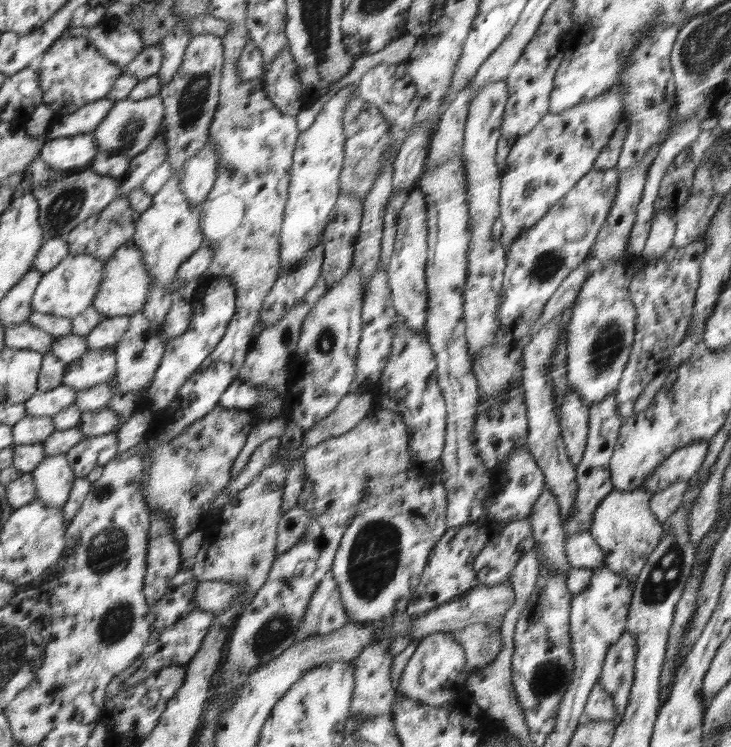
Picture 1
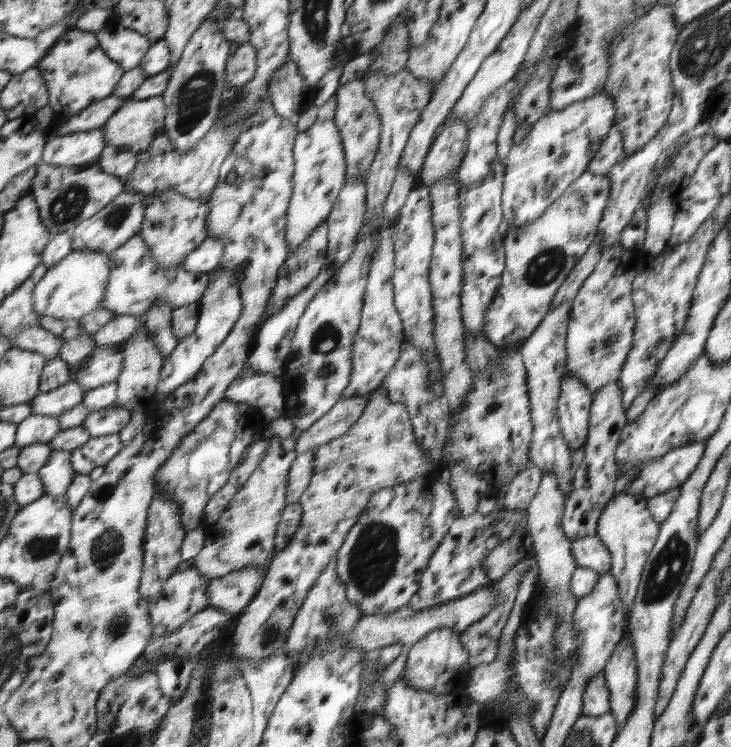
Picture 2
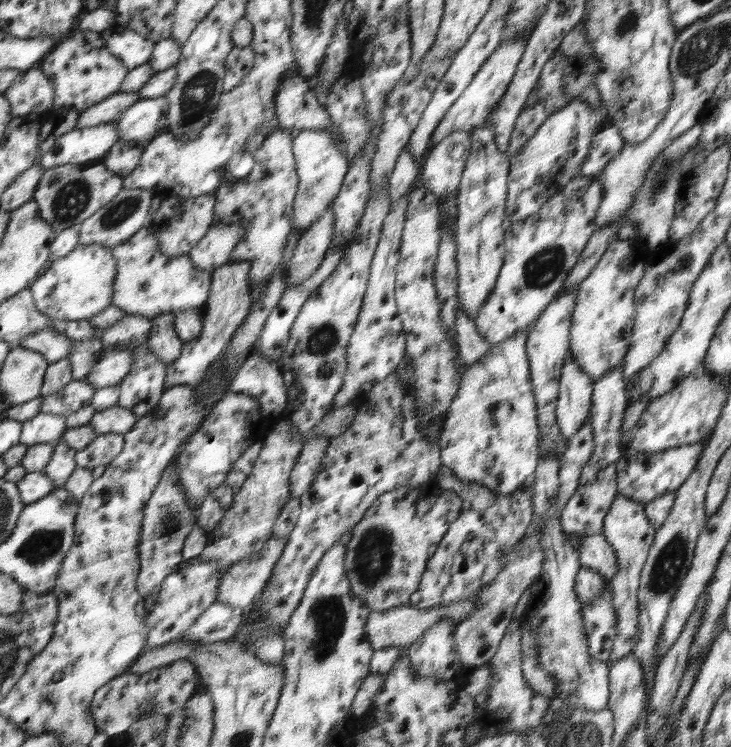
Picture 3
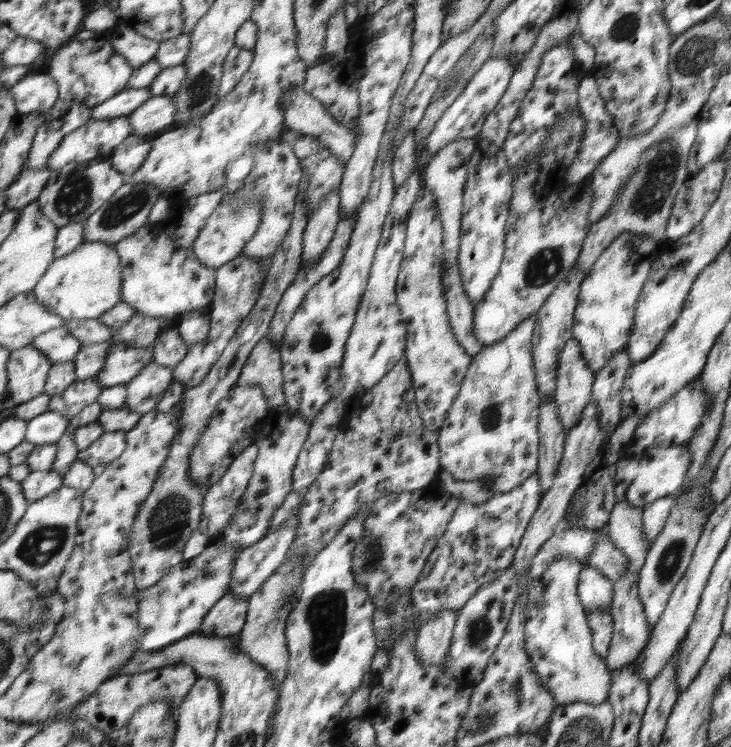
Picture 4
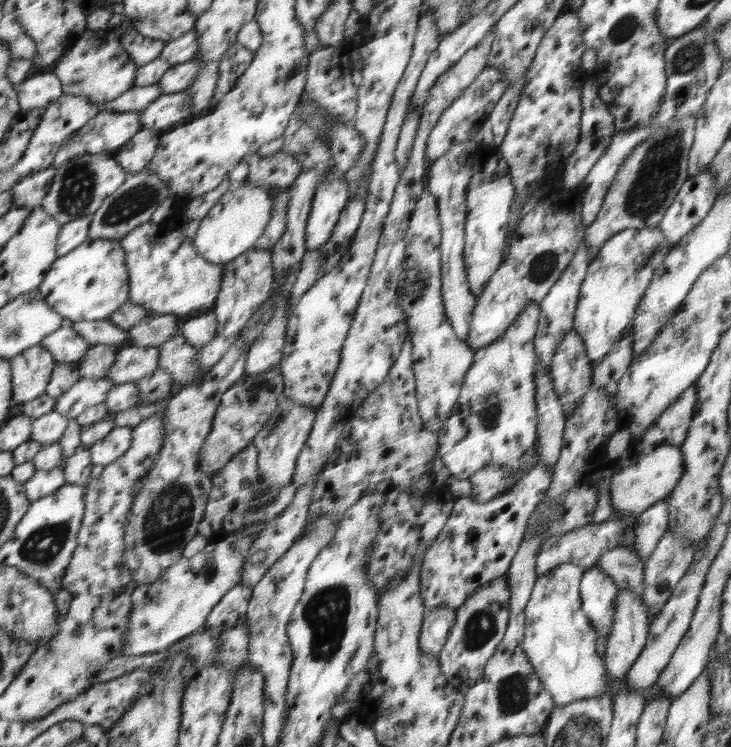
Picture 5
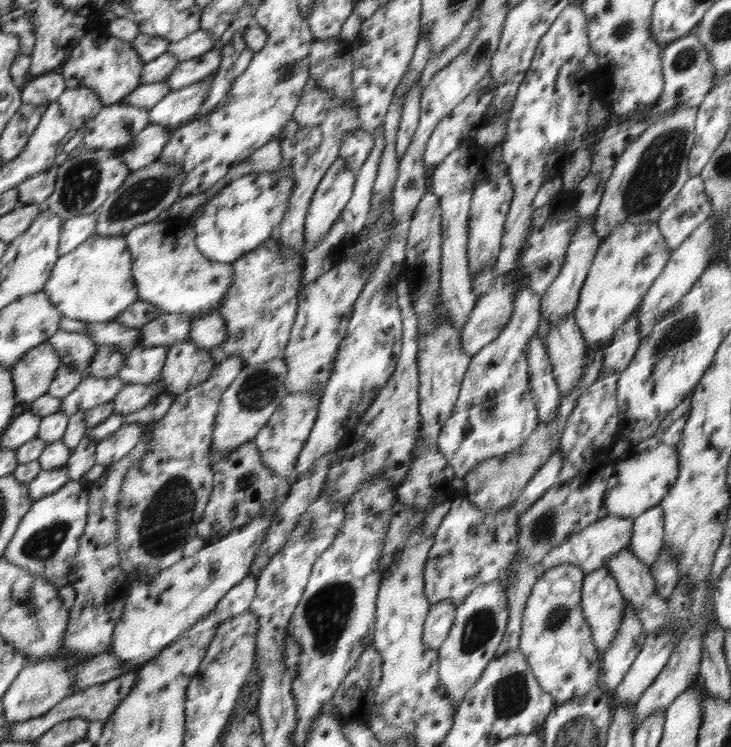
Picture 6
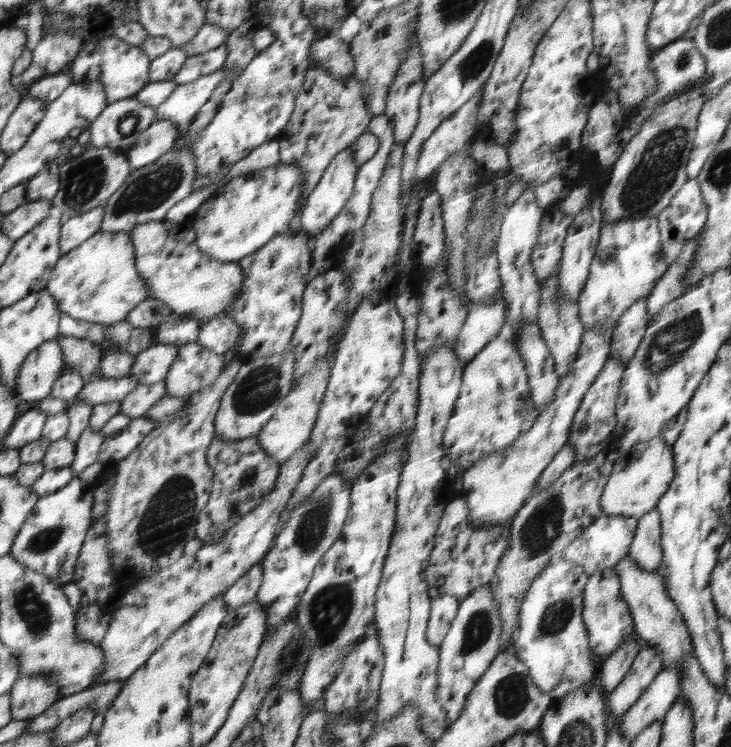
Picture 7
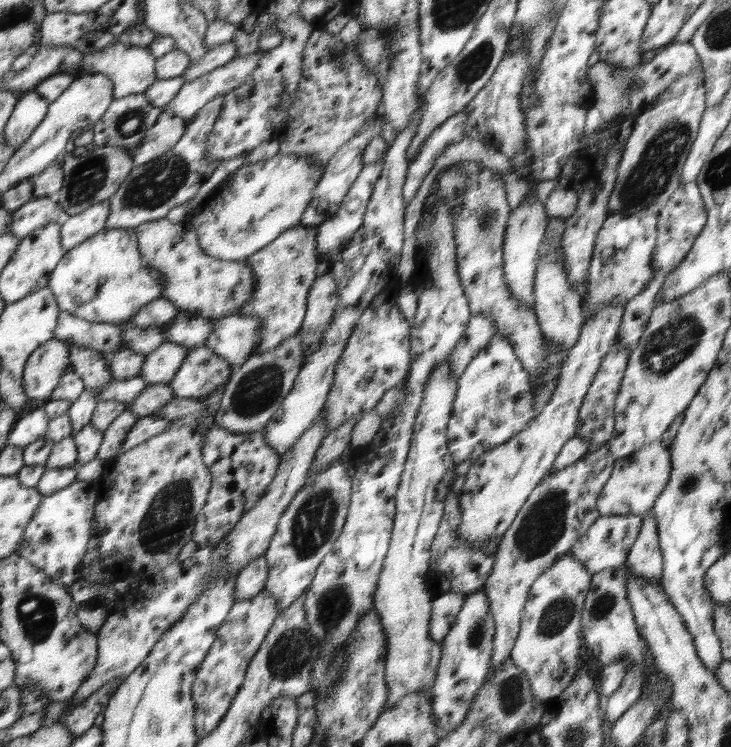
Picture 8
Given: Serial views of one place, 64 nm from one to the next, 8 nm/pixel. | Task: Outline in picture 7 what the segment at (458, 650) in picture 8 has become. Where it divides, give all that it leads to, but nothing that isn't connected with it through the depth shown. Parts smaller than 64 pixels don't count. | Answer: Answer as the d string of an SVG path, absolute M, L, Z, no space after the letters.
M488 585L476 588L461 602L448 635L439 645L441 652L440 671L437 675L437 700L446 712L449 724L458 720L468 700L468 694L499 653L498 641L502 635L502 622L498 602L492 598L492 590Z

